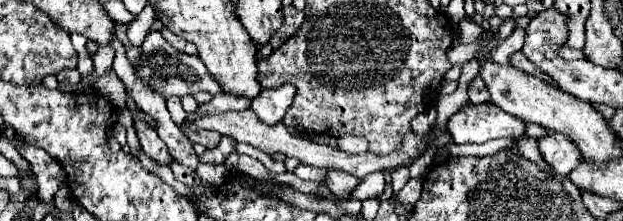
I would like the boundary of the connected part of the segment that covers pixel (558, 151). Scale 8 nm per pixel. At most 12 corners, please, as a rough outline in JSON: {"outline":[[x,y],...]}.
{"outline":[[565,133],[539,141],[543,159],[569,175],[581,163],[581,151]]}

